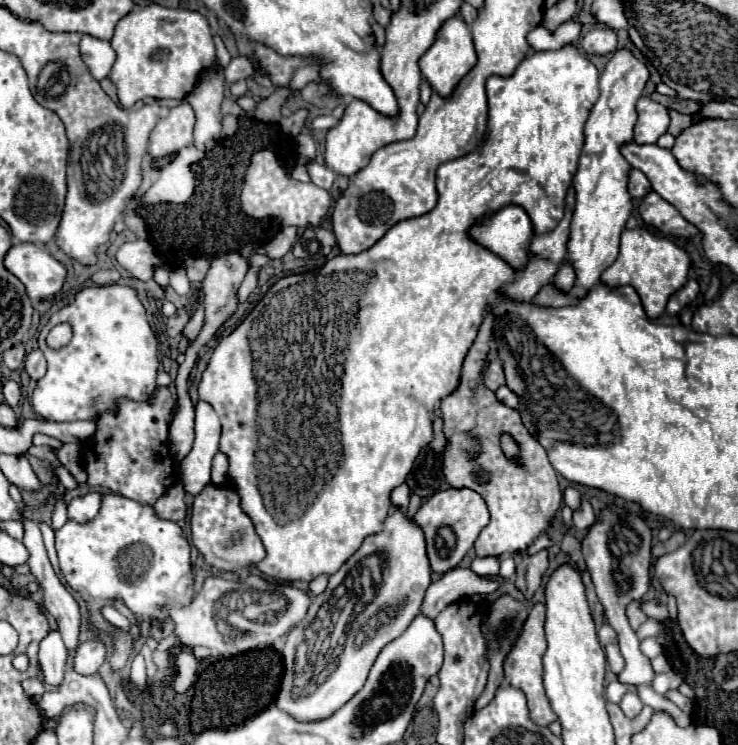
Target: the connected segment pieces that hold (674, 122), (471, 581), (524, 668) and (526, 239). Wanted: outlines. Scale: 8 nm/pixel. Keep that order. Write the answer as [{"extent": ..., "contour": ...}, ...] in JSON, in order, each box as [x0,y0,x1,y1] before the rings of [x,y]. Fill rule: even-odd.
[{"extent":[669,110,703,136],"contour":[[[671,110],[669,114],[671,114],[669,134],[673,134],[673,136],[679,136],[685,128],[693,126],[697,120],[701,120],[701,118],[703,118],[703,116],[685,116],[685,114],[679,114],[679,112],[675,112],[675,110]]]},{"extent":[421,568,499,618],"contour":[[[469,568],[449,570],[447,574],[443,574],[437,582],[433,582],[427,588],[421,614],[427,618],[435,618],[451,602],[459,602],[471,594],[487,594],[497,588],[499,588],[499,582],[483,580]]]},{"extent":[505,604,557,726],"contour":[[[535,604],[533,610],[529,612],[527,622],[523,624],[523,632],[521,632],[519,640],[515,642],[511,654],[505,660],[505,680],[511,686],[515,686],[515,688],[525,692],[527,708],[529,708],[529,718],[537,726],[549,726],[551,722],[557,720],[555,712],[549,706],[549,700],[545,696],[545,688],[543,688],[543,682],[541,682],[541,674],[543,674],[541,658],[545,654],[545,630],[543,630],[543,624],[545,624],[545,606],[543,604]]]},{"extent":[469,204,535,274],"contour":[[[509,204],[509,206],[503,206],[501,210],[489,214],[487,218],[481,218],[477,224],[473,224],[469,228],[469,236],[481,244],[483,248],[491,250],[493,254],[497,254],[499,258],[503,258],[517,274],[521,274],[529,262],[529,244],[531,244],[531,238],[535,236],[535,230],[533,230],[533,224],[531,224],[531,218],[529,214],[517,206],[517,204]]]}]

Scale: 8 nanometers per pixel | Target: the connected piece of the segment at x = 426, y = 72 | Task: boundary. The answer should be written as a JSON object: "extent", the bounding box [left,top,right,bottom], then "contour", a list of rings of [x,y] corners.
{"extent":[419,14,477,96],"contour":[[[457,14],[443,22],[433,46],[421,56],[419,66],[421,66],[423,78],[433,86],[433,90],[441,96],[449,96],[453,92],[453,88],[457,86],[457,82],[475,66],[475,62],[477,62],[477,56],[475,56],[475,48],[473,48],[471,30],[465,24],[465,20]]]}

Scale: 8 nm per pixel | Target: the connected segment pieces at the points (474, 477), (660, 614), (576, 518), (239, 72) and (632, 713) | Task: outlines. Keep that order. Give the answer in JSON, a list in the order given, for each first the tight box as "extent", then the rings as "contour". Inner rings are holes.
[{"extent":[441,312,563,558],"contour":[[[487,312],[477,340],[463,362],[459,386],[455,392],[443,398],[441,412],[445,422],[443,432],[447,438],[443,452],[443,478],[451,488],[475,490],[487,502],[491,520],[481,530],[475,542],[475,552],[477,556],[499,558],[503,554],[525,552],[541,534],[551,528],[557,510],[563,506],[563,490],[559,488],[557,472],[549,464],[545,450],[521,424],[519,412],[503,406],[495,398],[495,392],[483,386],[483,368],[493,336],[493,320],[493,314]],[[501,432],[513,434],[513,438],[521,444],[525,466],[519,466],[503,454],[499,446]]]},{"extent":[643,600,669,620],"contour":[[[647,600],[643,602],[643,612],[651,618],[657,618],[657,620],[669,620],[669,614],[667,614],[667,606],[665,604],[659,604],[657,600]]]},{"extent":[573,498,595,530],"contour":[[[583,498],[583,504],[579,510],[573,512],[573,524],[577,530],[589,530],[595,522],[595,514],[593,514],[593,508],[589,504],[587,498]]]},{"extent":[223,58,253,86],"contour":[[[233,58],[225,68],[223,68],[223,76],[225,76],[225,84],[231,86],[233,82],[241,80],[241,78],[247,78],[253,74],[253,64],[249,58]]]},{"extent":[619,692,643,718],"contour":[[[627,692],[627,694],[623,696],[623,700],[619,702],[619,708],[623,710],[623,714],[625,714],[627,718],[635,718],[635,716],[639,716],[643,704],[641,704],[641,700],[639,700],[639,696],[637,696],[635,692]]]}]

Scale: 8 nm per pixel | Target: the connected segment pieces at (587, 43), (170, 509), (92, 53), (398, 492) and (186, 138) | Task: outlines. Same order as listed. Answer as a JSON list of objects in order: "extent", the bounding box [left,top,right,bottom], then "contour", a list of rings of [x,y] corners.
[{"extent":[581,28,617,54],"contour":[[[593,28],[581,38],[585,54],[609,54],[617,50],[617,36],[611,28]]]},{"extent":[155,482,187,520],"contour":[[[181,482],[173,484],[157,502],[155,502],[155,510],[161,518],[167,520],[183,520],[187,516],[187,504],[185,504],[185,488]]]},{"extent":[81,36,115,80],"contour":[[[93,36],[81,38],[81,56],[95,80],[103,80],[105,76],[109,76],[115,62],[115,50],[111,48],[111,44]]]},{"extent":[391,484,409,510],"contour":[[[401,484],[399,488],[395,488],[391,492],[391,504],[399,506],[401,510],[407,510],[407,506],[409,506],[409,488],[407,488],[407,484]]]},{"extent":[147,104,195,160],"contour":[[[189,104],[171,108],[167,118],[161,118],[149,134],[147,154],[157,160],[163,156],[177,154],[181,148],[193,144],[193,124],[195,114]]]}]

